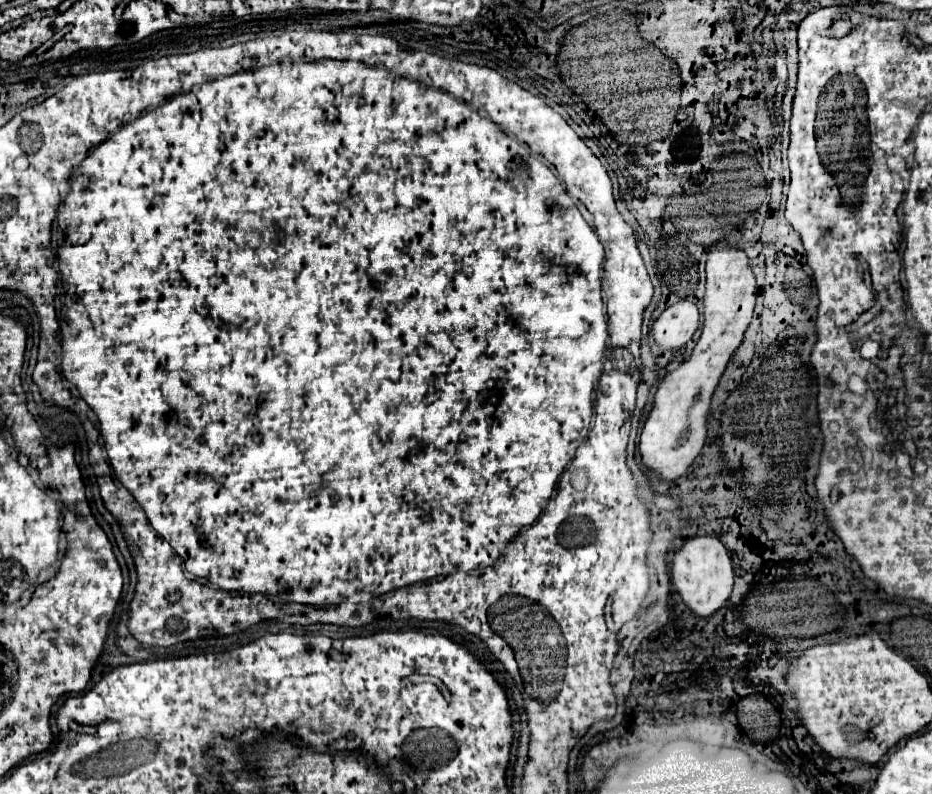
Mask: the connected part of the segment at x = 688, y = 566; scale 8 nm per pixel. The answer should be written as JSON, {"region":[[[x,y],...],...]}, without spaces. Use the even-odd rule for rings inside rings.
{"region":[[[696,536],[679,547],[671,561],[671,585],[681,595],[683,603],[699,617],[709,617],[719,611],[733,589],[733,567],[725,545],[715,536]]]}

